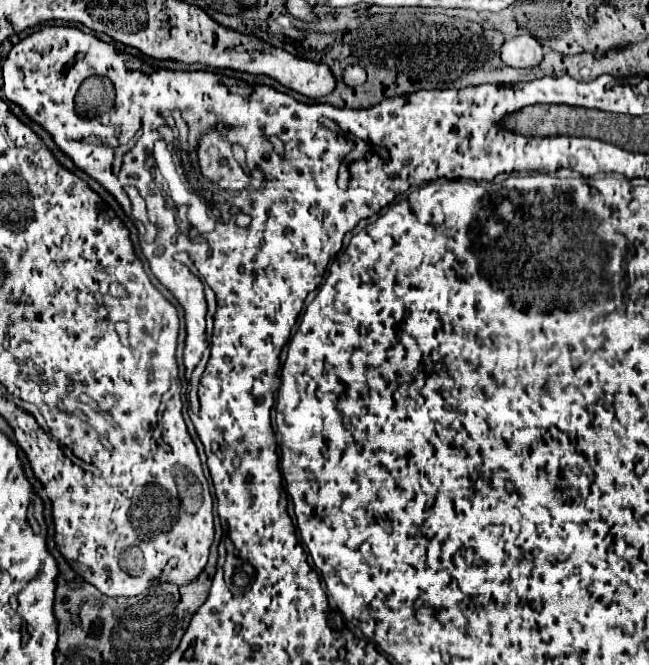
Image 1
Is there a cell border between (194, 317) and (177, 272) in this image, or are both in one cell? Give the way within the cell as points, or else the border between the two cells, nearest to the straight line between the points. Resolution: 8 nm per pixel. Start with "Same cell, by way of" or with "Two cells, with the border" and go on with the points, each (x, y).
Same cell, by way of (190, 308)

